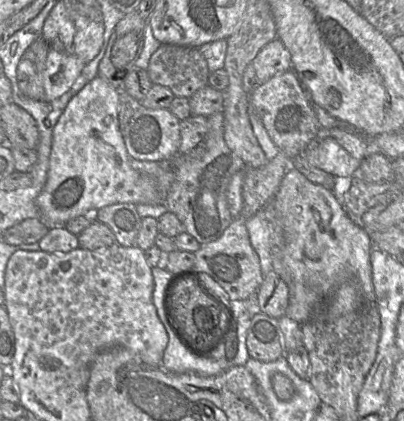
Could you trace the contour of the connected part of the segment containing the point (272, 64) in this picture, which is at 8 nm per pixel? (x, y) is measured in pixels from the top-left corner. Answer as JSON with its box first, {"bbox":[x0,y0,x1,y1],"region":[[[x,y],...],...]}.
{"bbox":[253,38,292,85],"region":[[[275,38],[266,44],[253,60],[258,85],[276,74],[292,69],[291,54],[286,46]]]}

